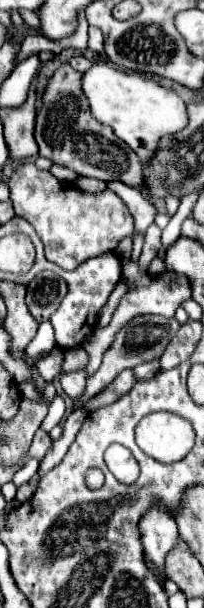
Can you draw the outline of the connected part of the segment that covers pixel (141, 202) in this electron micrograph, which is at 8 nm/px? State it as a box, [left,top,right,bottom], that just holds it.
[108,181,158,231]

